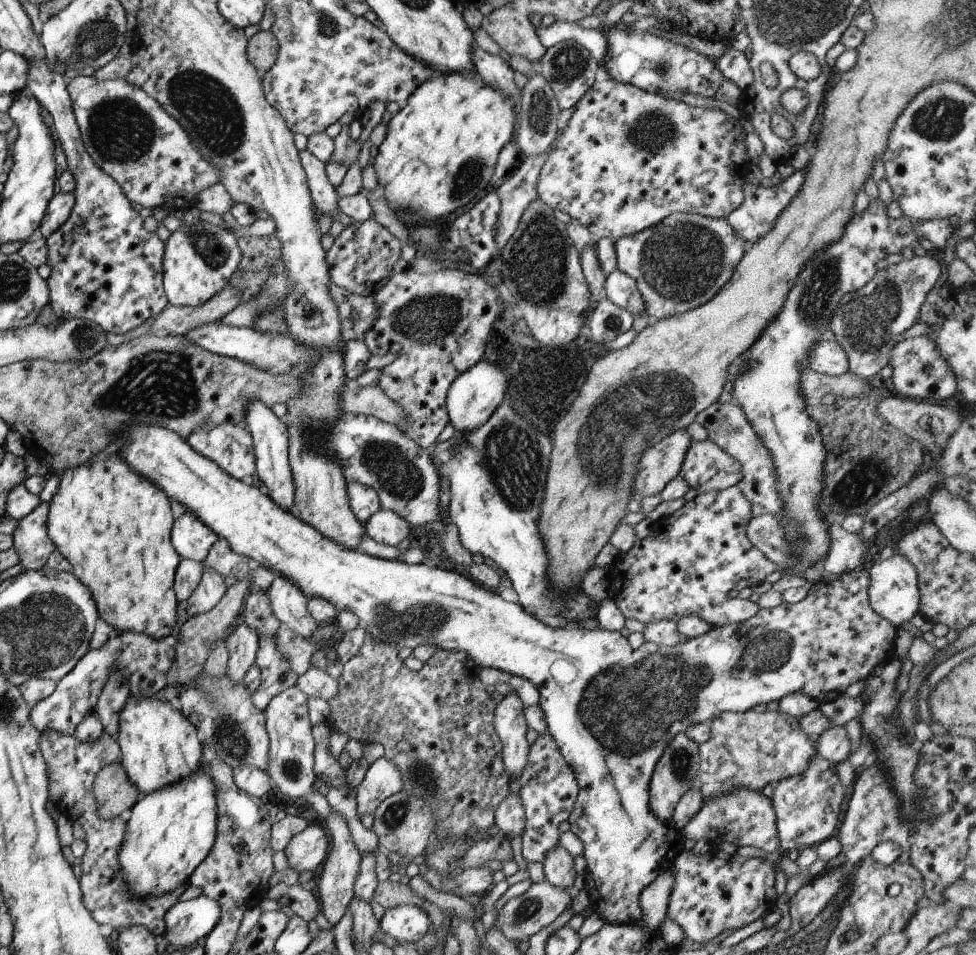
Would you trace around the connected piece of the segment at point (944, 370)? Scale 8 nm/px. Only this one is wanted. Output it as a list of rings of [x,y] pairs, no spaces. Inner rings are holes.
[[[918,336],[898,342],[890,348],[888,364],[895,393],[905,398],[945,400],[956,394],[956,382],[946,360],[941,358],[934,342],[926,336]]]

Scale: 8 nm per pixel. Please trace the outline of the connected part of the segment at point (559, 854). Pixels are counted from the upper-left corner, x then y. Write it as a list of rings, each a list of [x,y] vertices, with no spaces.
[[[559,845],[546,852],[542,869],[545,880],[556,887],[569,888],[576,876],[571,854]]]

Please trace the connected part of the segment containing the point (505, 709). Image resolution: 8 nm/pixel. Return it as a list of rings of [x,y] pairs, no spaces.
[[[509,692],[497,704],[492,723],[502,746],[502,753],[500,754],[502,757],[502,766],[511,781],[517,780],[525,766],[529,744],[525,739],[525,732],[527,732],[528,726],[524,719],[522,702],[516,696],[515,692]]]

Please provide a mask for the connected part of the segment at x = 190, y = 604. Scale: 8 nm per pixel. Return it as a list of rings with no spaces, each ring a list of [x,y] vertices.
[[[203,567],[201,580],[186,600],[186,618],[211,610],[224,595],[223,576],[213,569]]]

